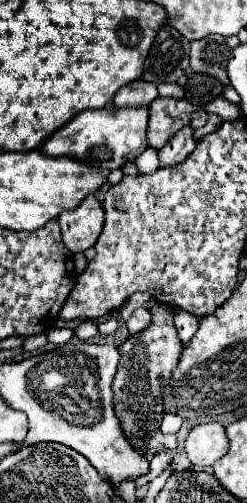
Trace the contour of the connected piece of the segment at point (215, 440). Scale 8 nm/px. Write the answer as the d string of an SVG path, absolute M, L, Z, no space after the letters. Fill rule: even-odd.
M207 422L197 424L189 430L185 438L185 452L187 458L195 466L213 466L215 460L219 460L223 454L227 454L229 442L225 436L225 428L219 422Z

